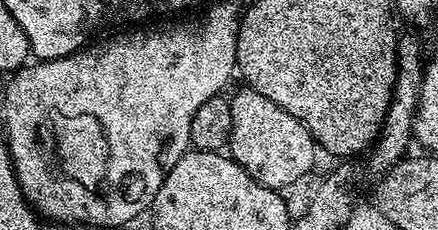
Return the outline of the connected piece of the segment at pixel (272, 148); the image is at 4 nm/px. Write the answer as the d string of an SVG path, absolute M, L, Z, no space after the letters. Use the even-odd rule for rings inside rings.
M241 88L236 95L231 95L232 103L232 131L228 137L226 147L227 153L233 158L247 174L258 184L262 184L271 190L283 191L284 186L292 186L295 182L300 182L312 170L312 165L316 162L318 147L302 122L290 112L278 108L274 100L266 100L257 90Z

